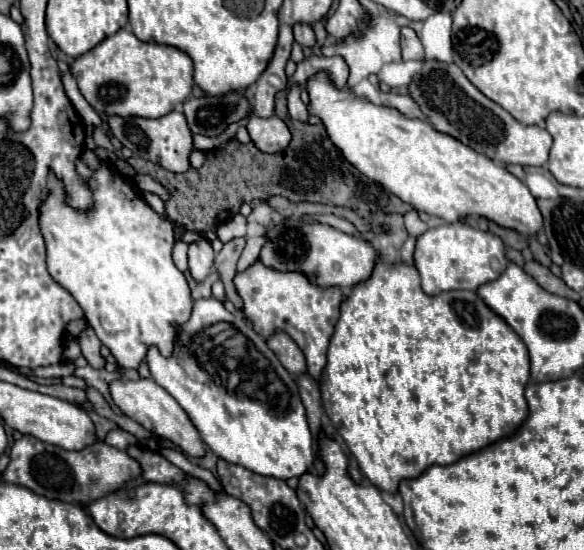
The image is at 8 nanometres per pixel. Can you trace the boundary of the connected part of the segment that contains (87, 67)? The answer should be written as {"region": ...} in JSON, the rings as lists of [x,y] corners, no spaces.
{"region":[[[121,28],[117,34],[105,38],[87,54],[73,60],[69,66],[73,78],[79,84],[83,98],[101,114],[105,116],[141,116],[141,118],[159,118],[169,114],[177,104],[183,104],[185,98],[191,94],[193,88],[193,62],[191,58],[173,48],[163,44],[145,44],[135,38],[129,28]]]}

